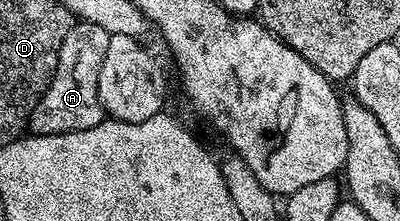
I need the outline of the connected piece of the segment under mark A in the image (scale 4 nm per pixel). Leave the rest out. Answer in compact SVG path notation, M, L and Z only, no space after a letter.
M77 21L70 28L70 32L66 32L66 40L62 40L62 52L58 52L58 64L54 76L50 80L50 84L46 88L46 92L38 100L38 104L34 108L34 112L28 117L28 130L32 134L65 134L66 132L78 132L86 128L94 128L99 122L105 121L104 106L100 103L98 96L98 75L102 73L102 60L106 60L106 47L110 45L110 34L105 29L95 24Z

